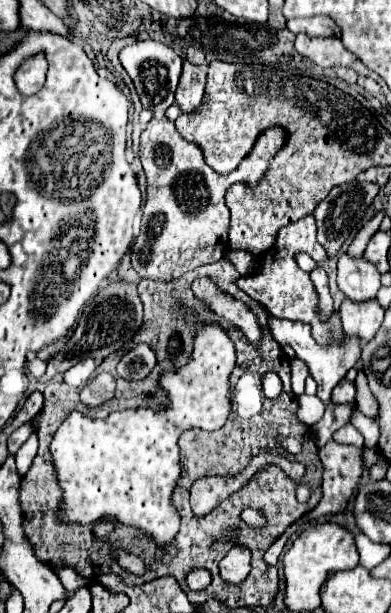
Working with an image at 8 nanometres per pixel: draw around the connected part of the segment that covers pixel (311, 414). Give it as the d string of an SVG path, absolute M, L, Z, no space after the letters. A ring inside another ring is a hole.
M304 393L297 397L297 401L297 417L303 424L313 426L313 424L317 424L323 418L326 406L316 395L307 395Z

